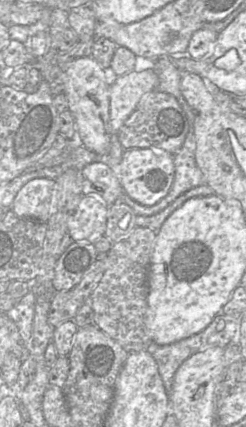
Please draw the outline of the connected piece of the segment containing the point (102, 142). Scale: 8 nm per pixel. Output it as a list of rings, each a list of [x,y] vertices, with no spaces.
[[[81,57],[69,61],[63,67],[65,72],[65,89],[64,94],[68,100],[68,111],[70,111],[75,120],[76,132],[81,140],[81,145],[89,151],[99,156],[106,156],[110,149],[110,98],[109,87],[105,80],[104,69],[92,57]]]

